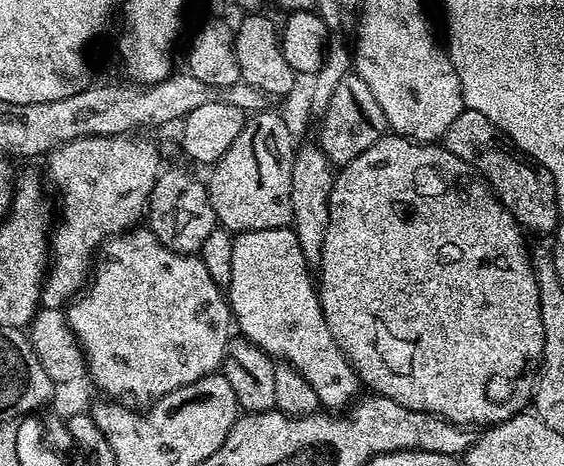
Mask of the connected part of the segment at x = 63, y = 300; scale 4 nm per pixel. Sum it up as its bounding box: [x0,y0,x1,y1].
[41,133,163,308]

